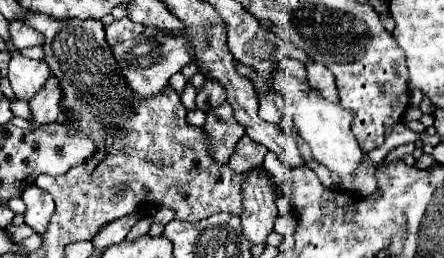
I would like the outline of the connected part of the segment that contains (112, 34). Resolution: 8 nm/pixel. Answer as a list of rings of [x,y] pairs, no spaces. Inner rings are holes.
[[[122,18],[122,20],[114,20],[112,24],[108,24],[106,28],[106,42],[110,46],[118,44],[118,42],[124,42],[124,40],[130,40],[130,38],[136,38],[138,34],[144,32],[144,28],[140,24],[134,24],[130,18]]]

